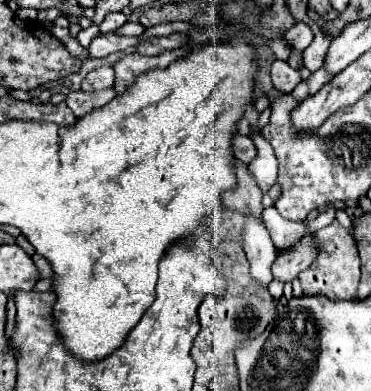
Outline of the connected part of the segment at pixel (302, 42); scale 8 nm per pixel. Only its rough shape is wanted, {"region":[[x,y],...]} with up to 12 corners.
{"region":[[298,22],[284,38],[298,50],[314,40],[310,24]]}

